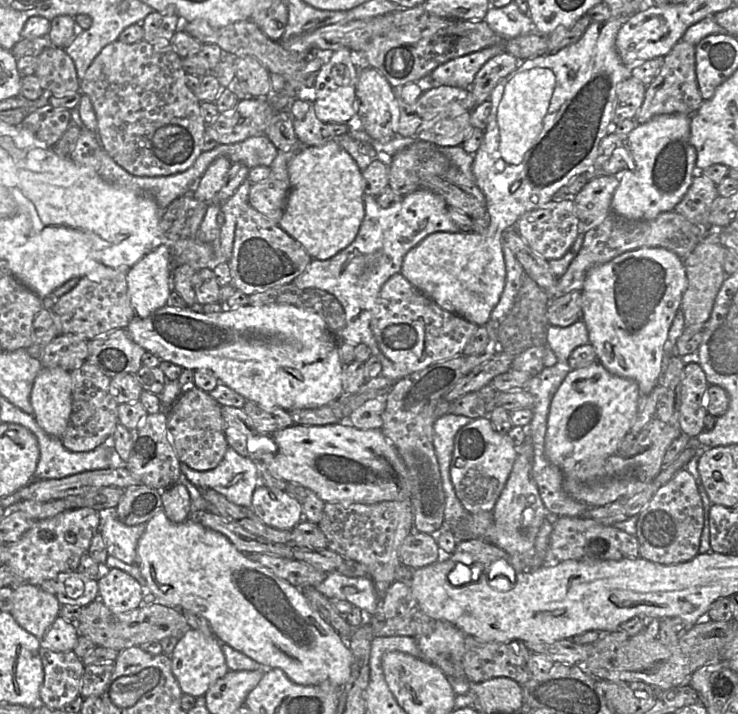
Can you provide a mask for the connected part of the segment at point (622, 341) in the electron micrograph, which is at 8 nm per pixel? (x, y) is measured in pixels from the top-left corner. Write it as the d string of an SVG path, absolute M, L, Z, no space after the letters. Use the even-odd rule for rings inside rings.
M645 247L636 250L624 252L611 261L597 265L590 269L586 275L582 295L582 320L585 322L589 343L593 346L597 360L612 374L634 380L639 387L640 395L648 395L660 384L660 378L663 375L664 345L668 339L669 329L672 322L681 307L683 293L687 288L687 276L684 262L674 252L661 247Z

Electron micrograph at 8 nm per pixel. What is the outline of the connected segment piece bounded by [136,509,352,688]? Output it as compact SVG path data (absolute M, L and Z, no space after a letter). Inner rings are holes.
M160 509L147 523L145 531L137 544L137 562L139 571L149 592L153 595L154 603L159 603L180 611L188 611L200 615L207 620L214 636L235 650L258 662L263 669L277 668L282 670L294 683L304 686L330 685L341 688L350 678L352 654L347 641L344 641L335 629L317 612L302 593L301 589L276 576L270 569L250 558L248 554L239 551L223 534L206 528L199 521L189 517L181 523L171 522L165 512Z

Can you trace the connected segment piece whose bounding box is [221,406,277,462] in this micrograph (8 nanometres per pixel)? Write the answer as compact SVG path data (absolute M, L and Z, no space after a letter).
M221 406L221 414L226 441L229 447L241 456L255 462L257 452L275 453L277 451L272 435L262 435L257 432L242 408Z

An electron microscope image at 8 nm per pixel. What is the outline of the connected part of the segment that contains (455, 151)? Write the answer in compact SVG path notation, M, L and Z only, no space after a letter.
M461 145L439 147L439 149L452 165L451 171L446 176L446 181L458 186L466 193L471 193L472 183L474 183L472 172L474 155L468 154Z

